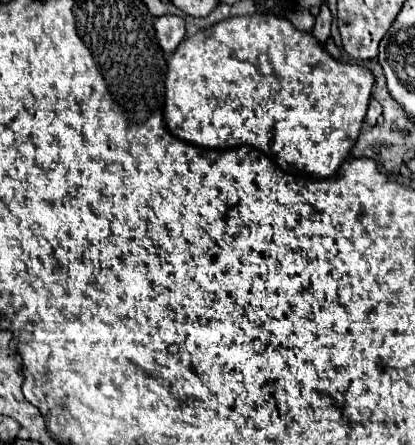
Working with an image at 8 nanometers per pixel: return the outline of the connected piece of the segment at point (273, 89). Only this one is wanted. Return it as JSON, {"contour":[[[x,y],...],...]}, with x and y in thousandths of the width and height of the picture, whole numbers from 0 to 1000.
{"contour":[[[561,36],[427,103],[402,139],[393,261],[402,292],[465,328],[542,337],[590,324],[639,342],[692,391],[788,402],[827,369],[865,306],[899,189],[904,171],[880,148],[812,139],[754,76],[720,72],[682,38]]]}

